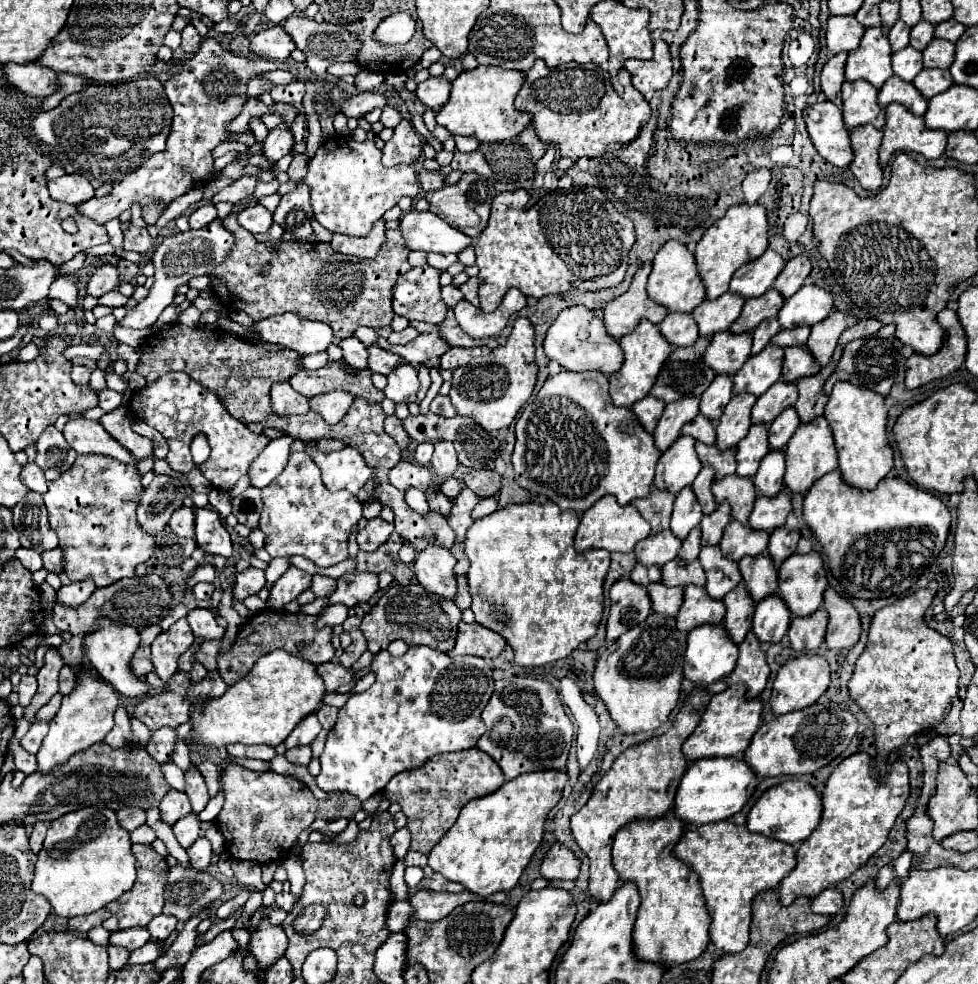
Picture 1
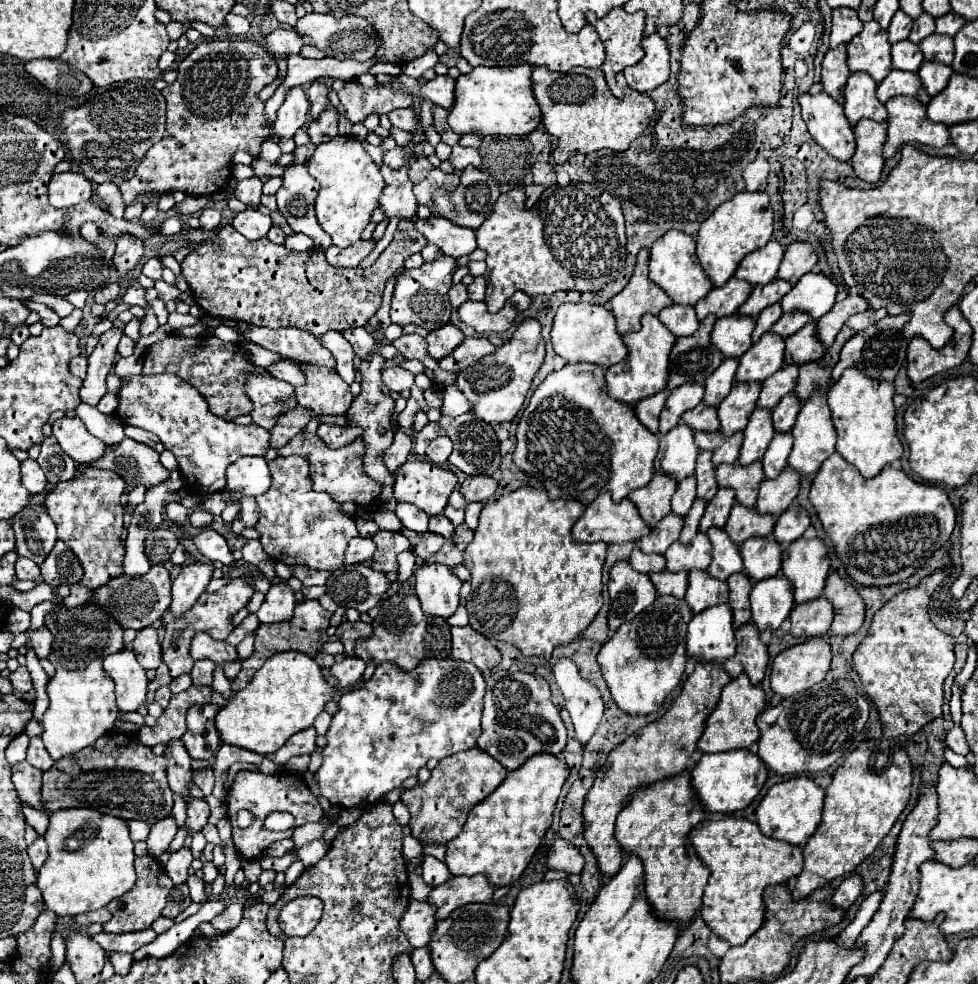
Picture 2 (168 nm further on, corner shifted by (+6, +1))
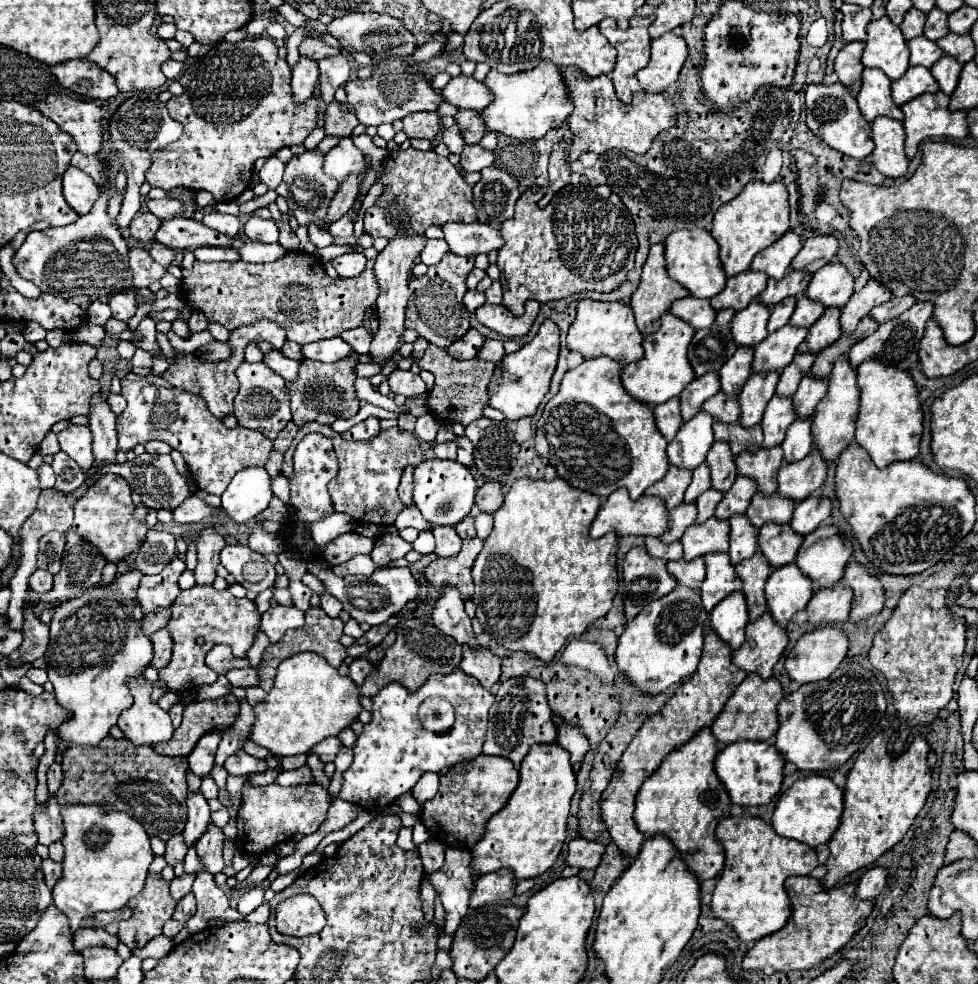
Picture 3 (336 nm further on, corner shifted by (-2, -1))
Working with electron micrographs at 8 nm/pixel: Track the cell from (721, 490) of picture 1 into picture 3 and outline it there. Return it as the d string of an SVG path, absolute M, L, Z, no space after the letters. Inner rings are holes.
M781 447L757 449L753 453L741 451L735 463L739 475L755 479L759 483L759 491L769 495L777 489L777 471L783 463L783 449Z

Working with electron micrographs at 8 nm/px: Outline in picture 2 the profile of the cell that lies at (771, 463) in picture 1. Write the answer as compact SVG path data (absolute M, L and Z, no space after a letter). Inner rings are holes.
M791 433L775 435L775 437L773 437L773 441L769 443L769 447L767 447L767 451L765 451L763 459L761 459L765 479L775 479L775 477L785 469L791 445L793 445Z

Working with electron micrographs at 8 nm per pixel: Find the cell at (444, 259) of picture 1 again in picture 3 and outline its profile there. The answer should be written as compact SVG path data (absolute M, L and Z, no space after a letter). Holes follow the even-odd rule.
M427 239L427 243L425 243L419 259L425 265L435 265L435 263L441 261L441 257L445 255L445 251L449 251L449 247L447 247L447 243L443 239Z

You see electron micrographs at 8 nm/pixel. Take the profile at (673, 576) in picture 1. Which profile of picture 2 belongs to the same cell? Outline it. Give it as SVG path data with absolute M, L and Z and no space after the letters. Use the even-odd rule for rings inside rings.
M697 533L697 537L693 539L693 543L689 545L681 545L681 543L673 543L667 553L667 571L691 571L691 569L707 569L709 567L709 539L705 533Z

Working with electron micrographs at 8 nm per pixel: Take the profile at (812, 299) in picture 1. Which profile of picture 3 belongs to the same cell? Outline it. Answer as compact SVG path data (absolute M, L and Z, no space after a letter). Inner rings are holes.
M827 263L813 273L805 293L809 299L825 303L825 307L843 307L853 295L853 275L843 263Z

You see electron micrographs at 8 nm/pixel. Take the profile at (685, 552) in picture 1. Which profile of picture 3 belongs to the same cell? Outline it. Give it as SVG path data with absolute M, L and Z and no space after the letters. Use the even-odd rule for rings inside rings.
M713 487L699 495L699 499L697 499L697 509L699 509L697 521L699 521L699 523L701 523L701 521L707 521L709 517L713 517L715 507L717 507L717 503L721 501L721 497L723 497L723 491L717 491L717 489L713 489Z

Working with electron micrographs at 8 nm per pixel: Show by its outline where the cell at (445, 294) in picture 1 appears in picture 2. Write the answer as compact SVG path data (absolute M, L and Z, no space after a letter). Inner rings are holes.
M457 283L457 285L449 287L449 301L451 301L453 309L457 309L461 303L467 301L467 289L465 289L463 283Z

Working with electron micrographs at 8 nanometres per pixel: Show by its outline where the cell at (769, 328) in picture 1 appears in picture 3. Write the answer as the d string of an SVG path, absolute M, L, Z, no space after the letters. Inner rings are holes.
M793 297L793 299L783 299L781 303L777 303L777 305L773 307L771 317L769 317L767 331L773 333L773 331L781 329L783 325L787 325L789 319L791 319L791 315L793 315L793 311L795 311L795 297Z

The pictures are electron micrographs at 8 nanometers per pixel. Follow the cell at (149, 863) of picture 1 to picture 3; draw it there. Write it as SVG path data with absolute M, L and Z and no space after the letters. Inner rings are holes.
M149 873L143 891L141 891L137 897L133 897L133 899L129 901L129 907L133 909L131 919L119 923L119 933L117 933L119 941L125 943L129 949L145 947L153 937L161 935L161 929L163 929L163 925L171 919L171 915L173 915L173 911L175 911L175 905L177 905L177 903L175 903L173 899L169 899L169 883L167 883L161 875Z

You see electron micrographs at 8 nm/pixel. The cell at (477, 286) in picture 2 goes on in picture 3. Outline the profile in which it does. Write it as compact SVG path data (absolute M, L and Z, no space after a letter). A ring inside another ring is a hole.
M493 281L493 285L485 291L485 295L487 295L487 303L499 305L503 301L503 287L501 287L501 283Z

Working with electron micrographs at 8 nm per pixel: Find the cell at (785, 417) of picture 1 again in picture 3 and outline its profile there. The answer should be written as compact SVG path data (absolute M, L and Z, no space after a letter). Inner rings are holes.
M805 375L799 383L797 393L793 395L793 403L795 403L795 411L799 417L809 417L813 415L817 403L825 397L827 391L827 381L825 379L817 379L813 375Z

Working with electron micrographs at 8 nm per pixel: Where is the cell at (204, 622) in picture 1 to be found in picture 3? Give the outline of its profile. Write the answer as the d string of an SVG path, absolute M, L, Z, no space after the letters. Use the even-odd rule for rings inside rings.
M247 667L247 669L231 669L225 677L231 681L231 685L243 687L243 689L257 687L259 681L261 681L259 675L257 675L257 669L251 669L251 667Z

